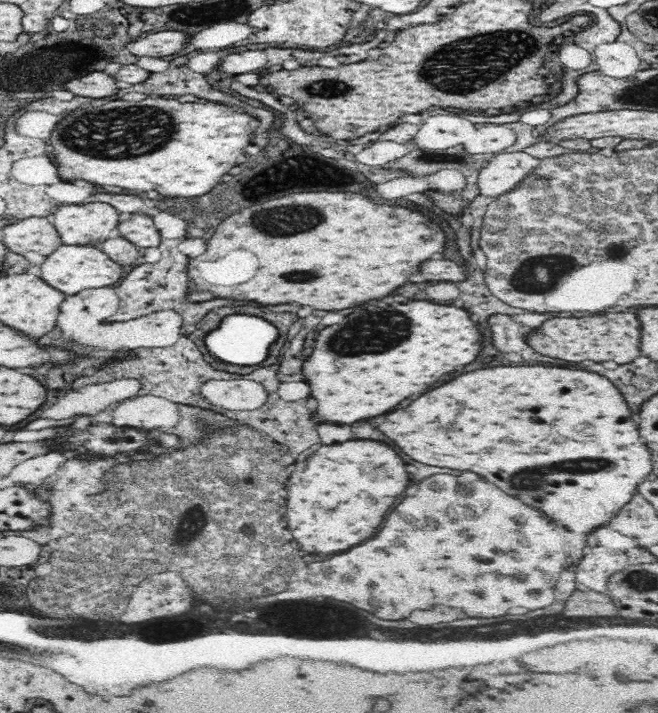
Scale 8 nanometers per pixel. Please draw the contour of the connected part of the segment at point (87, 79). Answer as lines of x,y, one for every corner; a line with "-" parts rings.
94,71
82,75
82,78
68,80
64,86
66,86
64,89
74,93
74,96
84,96
84,98
106,98
119,90
114,76

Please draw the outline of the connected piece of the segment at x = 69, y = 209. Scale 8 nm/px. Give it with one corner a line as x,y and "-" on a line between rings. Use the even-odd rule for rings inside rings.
105,202
60,205
51,215
62,245
94,246
113,237
120,212

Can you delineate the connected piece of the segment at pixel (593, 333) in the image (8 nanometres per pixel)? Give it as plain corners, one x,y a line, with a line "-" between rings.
618,312
618,314
600,314
586,318
548,318
535,330
526,335
528,345
536,352
568,362
591,360
596,362
614,361
616,365
626,364
641,354
641,328
636,314

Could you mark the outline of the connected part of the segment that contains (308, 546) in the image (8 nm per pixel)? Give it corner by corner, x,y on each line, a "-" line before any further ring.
348,440
342,444
322,446
304,464
306,466
298,470
296,462
296,470
290,474
290,482
286,484
288,502
284,516
290,530
294,530
294,538
300,540
298,544
302,544
302,550
308,554
336,554
368,540
380,528
386,512
396,504
398,496
410,482
400,456
390,446
374,440

